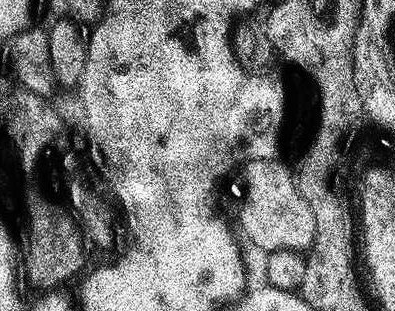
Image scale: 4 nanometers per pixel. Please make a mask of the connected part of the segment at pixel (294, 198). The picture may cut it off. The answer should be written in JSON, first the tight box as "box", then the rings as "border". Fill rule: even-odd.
{"box":[238,159,314,251],"border":[[[247,159],[244,163],[242,180],[244,196],[238,212],[238,222],[243,230],[243,237],[256,238],[257,251],[276,250],[276,242],[304,242],[304,238],[314,236],[314,214],[310,204],[296,187],[295,173],[281,159]]]}

